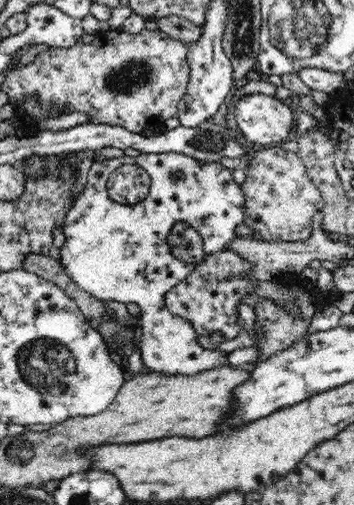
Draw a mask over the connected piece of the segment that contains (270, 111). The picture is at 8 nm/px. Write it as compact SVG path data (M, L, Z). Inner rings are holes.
M245 95L237 102L234 114L240 132L256 145L285 142L294 136L293 112L275 96Z

